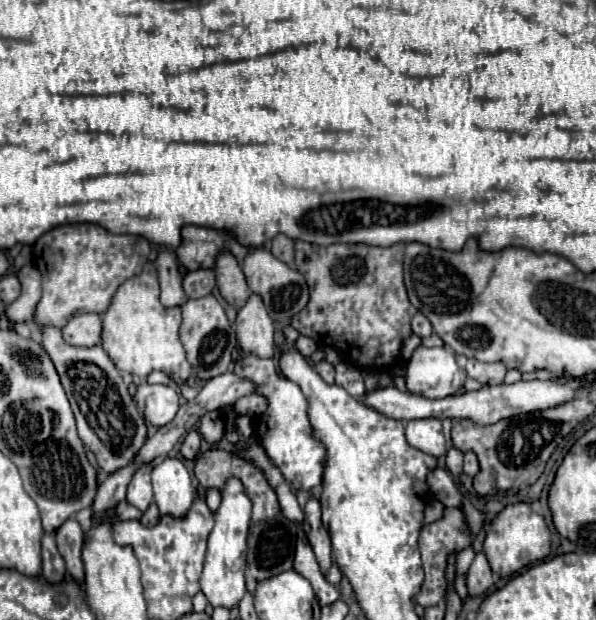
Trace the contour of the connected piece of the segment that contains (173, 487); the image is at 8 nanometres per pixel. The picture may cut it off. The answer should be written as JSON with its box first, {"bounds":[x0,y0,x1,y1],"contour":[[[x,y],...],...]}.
{"bounds":[152,458,194,518],"contour":[[[176,458],[158,462],[152,470],[154,502],[162,516],[184,518],[194,504],[194,486],[186,466]]]}

